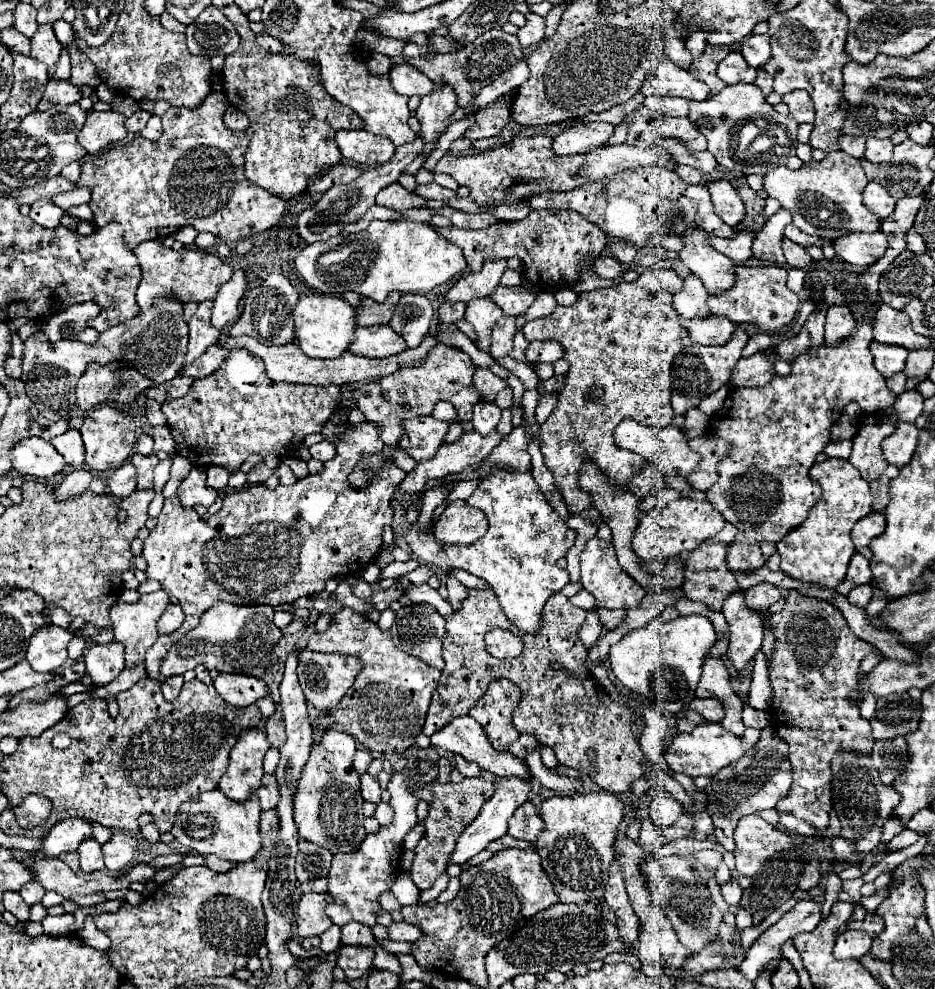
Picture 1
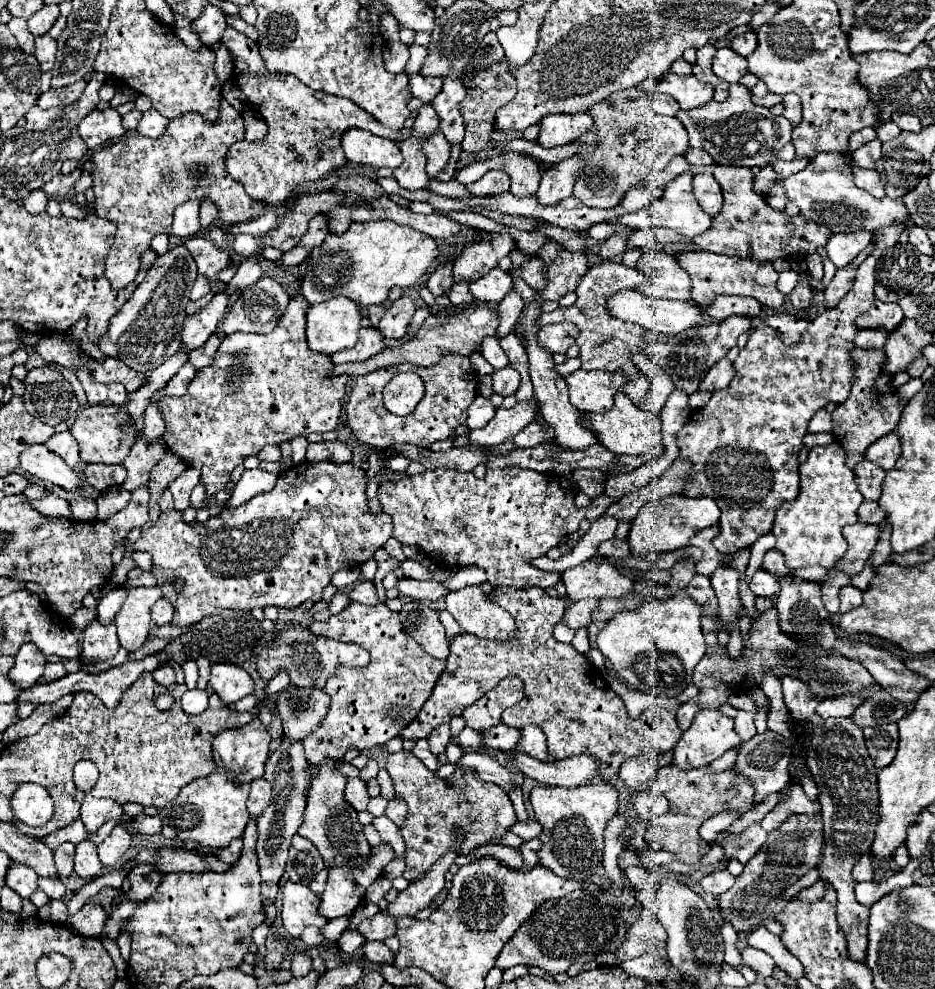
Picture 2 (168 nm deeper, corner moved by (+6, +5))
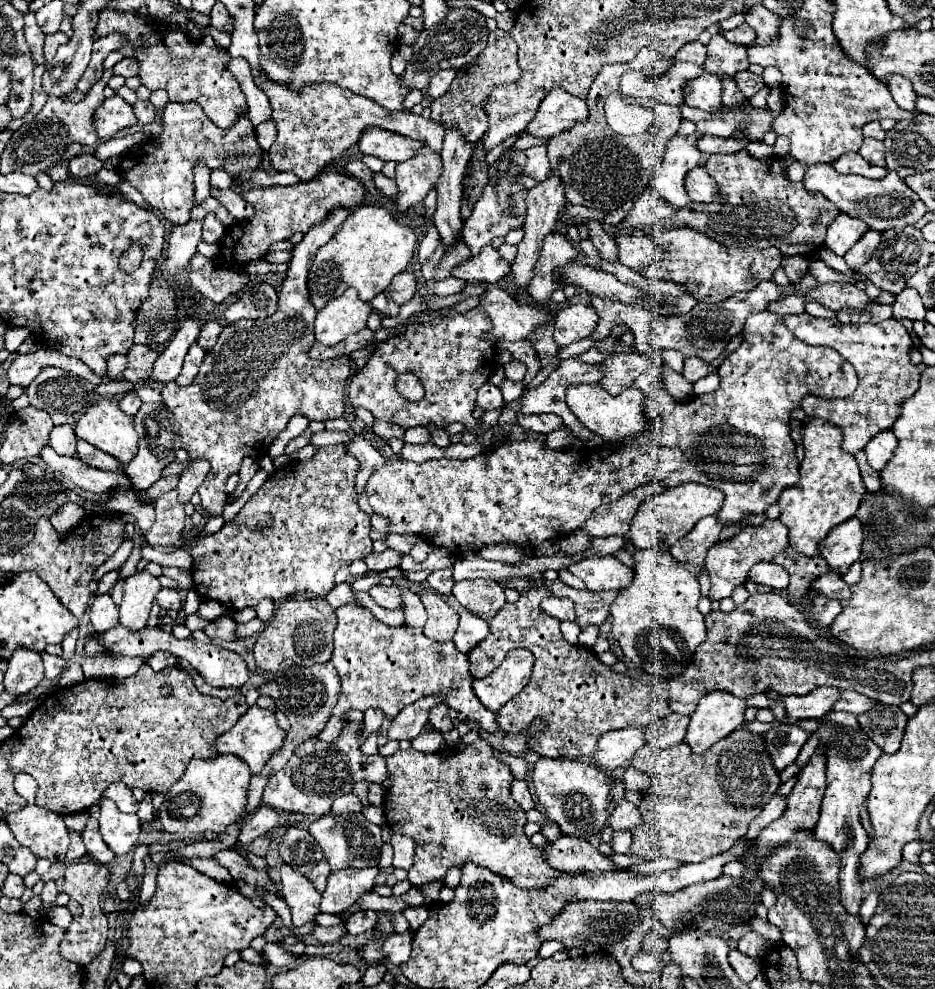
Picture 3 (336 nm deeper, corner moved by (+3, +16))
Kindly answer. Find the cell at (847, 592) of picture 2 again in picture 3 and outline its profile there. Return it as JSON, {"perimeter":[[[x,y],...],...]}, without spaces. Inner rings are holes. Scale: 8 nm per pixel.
{"perimeter":[[[837,572],[823,574],[819,580],[815,580],[811,590],[815,594],[823,594],[827,598],[837,598],[837,600],[847,600],[851,596],[851,588],[843,582],[841,576],[837,576]]]}

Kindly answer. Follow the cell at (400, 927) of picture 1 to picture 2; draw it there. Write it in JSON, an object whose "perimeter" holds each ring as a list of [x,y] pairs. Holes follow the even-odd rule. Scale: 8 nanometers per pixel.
{"perimeter":[[[374,915],[370,919],[364,919],[360,925],[356,925],[356,931],[366,939],[366,941],[384,941],[390,935],[396,935],[396,923],[388,915]]]}

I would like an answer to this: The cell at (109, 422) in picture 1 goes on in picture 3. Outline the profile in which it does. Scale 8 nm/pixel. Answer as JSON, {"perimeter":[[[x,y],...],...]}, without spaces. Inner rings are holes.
{"perimeter":[[[115,398],[99,400],[75,424],[77,438],[97,446],[127,464],[137,454],[139,436],[135,432],[135,418],[121,412]]]}

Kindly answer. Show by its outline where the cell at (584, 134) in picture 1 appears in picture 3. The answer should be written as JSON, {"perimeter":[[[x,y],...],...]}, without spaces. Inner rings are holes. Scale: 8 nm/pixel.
{"perimeter":[[[553,88],[541,102],[537,116],[527,126],[527,132],[537,138],[551,138],[577,122],[587,120],[589,110],[585,100],[575,98],[569,92],[563,92],[561,88]]]}

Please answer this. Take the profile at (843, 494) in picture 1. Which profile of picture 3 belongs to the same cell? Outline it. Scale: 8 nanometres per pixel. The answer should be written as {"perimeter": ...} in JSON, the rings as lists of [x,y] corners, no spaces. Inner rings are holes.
{"perimeter":[[[805,418],[803,426],[805,458],[799,466],[801,478],[795,486],[789,486],[781,492],[777,504],[781,508],[779,520],[789,530],[791,548],[805,556],[817,556],[819,546],[827,538],[827,534],[841,522],[855,516],[867,488],[861,480],[855,456],[843,452],[843,432],[835,424],[817,418]]]}

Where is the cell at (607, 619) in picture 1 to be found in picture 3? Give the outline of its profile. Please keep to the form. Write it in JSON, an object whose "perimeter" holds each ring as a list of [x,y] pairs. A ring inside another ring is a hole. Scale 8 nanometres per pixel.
{"perimeter":[[[551,596],[543,600],[543,612],[547,612],[549,616],[555,616],[557,620],[575,620],[575,604],[567,598]]]}

